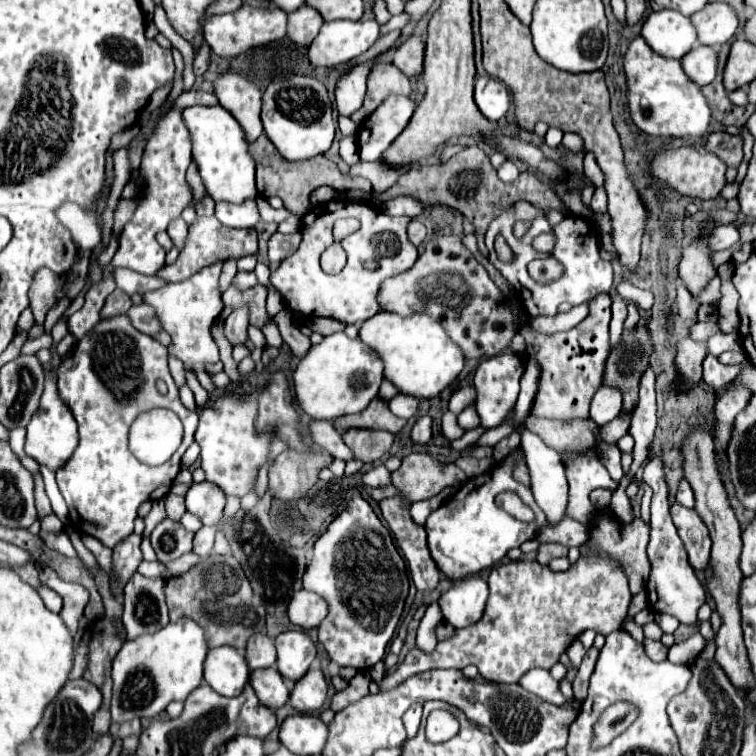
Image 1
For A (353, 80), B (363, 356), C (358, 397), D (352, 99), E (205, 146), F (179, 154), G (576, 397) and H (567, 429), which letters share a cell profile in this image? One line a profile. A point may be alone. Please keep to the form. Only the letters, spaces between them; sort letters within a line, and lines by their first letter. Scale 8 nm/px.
A D
B C
E
F
G
H

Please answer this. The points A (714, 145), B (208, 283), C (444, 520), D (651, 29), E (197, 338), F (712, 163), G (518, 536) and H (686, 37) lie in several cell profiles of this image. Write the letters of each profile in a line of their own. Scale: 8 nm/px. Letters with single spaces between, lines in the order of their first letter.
A
B E
C G
D H
F

